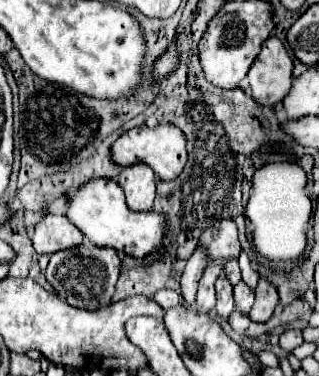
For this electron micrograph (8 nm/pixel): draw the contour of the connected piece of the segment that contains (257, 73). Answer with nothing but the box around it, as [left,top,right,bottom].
[248,37,292,105]

